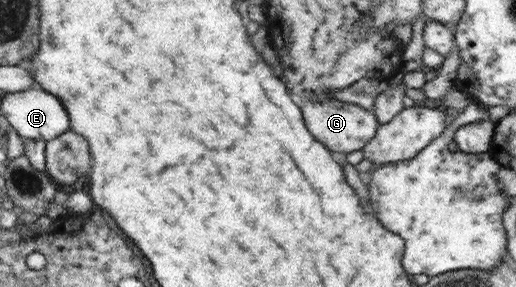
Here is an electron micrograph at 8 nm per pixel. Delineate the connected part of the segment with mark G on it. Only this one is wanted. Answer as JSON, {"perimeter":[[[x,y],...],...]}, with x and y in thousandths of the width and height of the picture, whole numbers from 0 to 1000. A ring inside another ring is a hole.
{"perimeter":[[[601,341],[583,355],[581,373],[591,425],[599,425],[599,453],[607,453],[607,484],[622,481],[622,495],[630,495],[630,512],[645,523],[645,533],[665,544],[694,526],[711,505],[711,488],[719,491],[729,470],[729,401],[707,390],[707,380],[688,362],[667,359],[649,341]]]}

